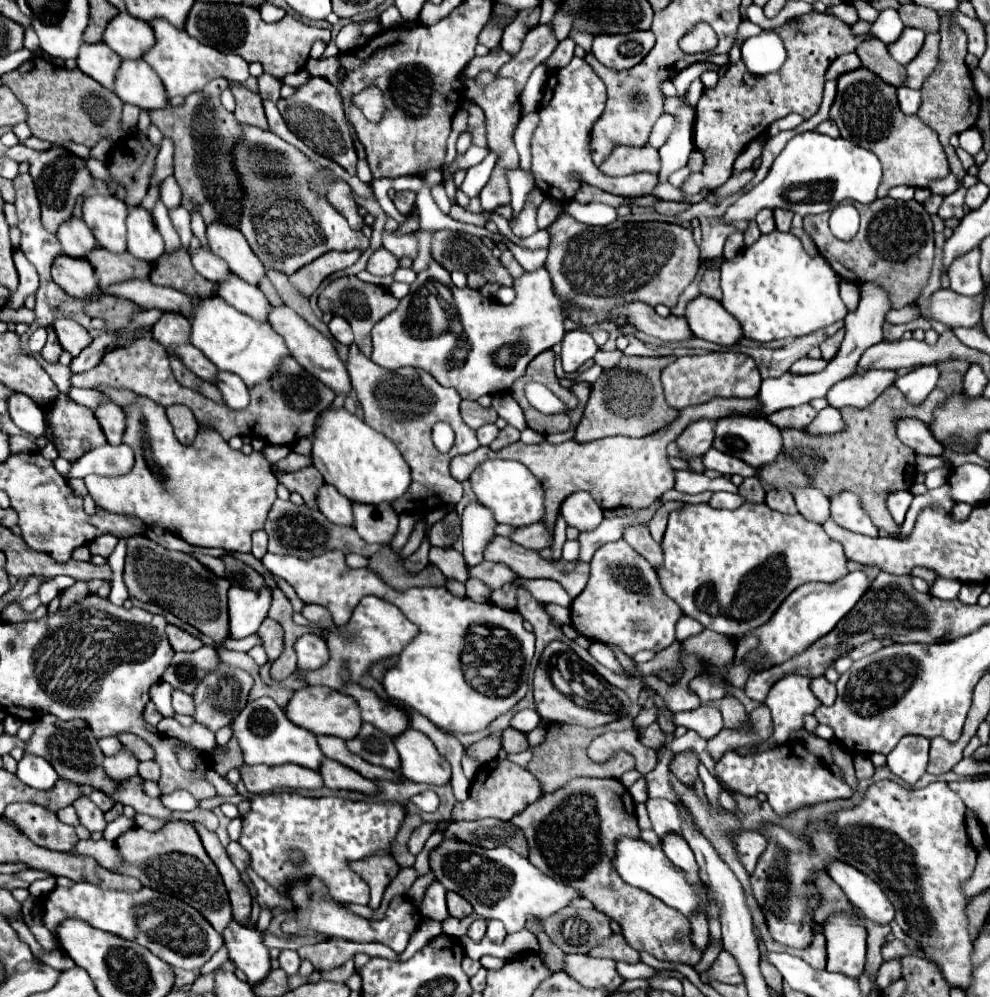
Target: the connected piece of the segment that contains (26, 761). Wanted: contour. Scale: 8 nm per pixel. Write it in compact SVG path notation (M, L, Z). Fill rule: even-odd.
M25 754L23 760L19 762L17 778L23 784L37 788L37 790L53 788L59 780L57 772L51 768L51 764L47 760L43 760L41 756L29 756L29 754Z

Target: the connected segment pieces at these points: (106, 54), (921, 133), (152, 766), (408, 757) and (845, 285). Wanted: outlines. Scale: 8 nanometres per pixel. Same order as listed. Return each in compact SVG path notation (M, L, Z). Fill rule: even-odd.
M103 42L99 44L81 44L79 56L77 56L77 66L103 84L105 88L113 88L115 82L115 72L121 66L121 58Z
M857 68L839 78L831 120L841 130L843 138L871 150L881 160L883 180L877 192L879 198L885 198L887 190L899 184L927 188L931 180L949 174L945 148L941 146L939 136L917 116L903 114L897 104L897 88L885 84L867 68Z
M141 762L139 764L139 774L145 778L145 780L153 780L157 782L161 772L159 772L159 766L155 762Z
M407 728L407 732L393 738L401 758L399 774L413 782L447 784L451 780L449 764L439 756L435 744L423 732Z
M841 282L841 298L845 302L845 306L849 312L855 310L859 304L859 292L857 292L857 284L853 282Z

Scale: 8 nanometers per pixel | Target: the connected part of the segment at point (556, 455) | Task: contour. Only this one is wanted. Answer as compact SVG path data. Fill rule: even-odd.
M715 398L701 406L683 408L673 424L663 426L661 430L653 432L645 438L627 438L627 436L611 436L611 438L599 438L593 442L577 444L575 440L567 440L561 444L549 444L541 442L535 446L527 446L523 442L515 442L505 446L499 452L493 452L487 446L477 448L475 452L467 456L457 456L451 462L451 476L459 482L465 482L469 478L469 472L481 464L485 458L507 458L517 460L525 464L531 474L543 484L545 490L545 516L543 524L549 532L555 530L555 522L561 510L563 500L579 490L589 492L597 504L603 510L615 510L615 508L647 508L651 506L659 496L663 496L667 490L673 488L675 476L673 468L667 462L667 444L677 440L677 436L697 420L719 420L731 414L745 414L745 416L759 416L761 404L759 398Z

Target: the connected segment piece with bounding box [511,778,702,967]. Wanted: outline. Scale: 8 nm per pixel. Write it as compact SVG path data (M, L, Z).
M571 780L571 784L565 784L553 794L543 794L511 822L521 828L527 838L529 862L559 884L579 890L583 898L589 898L595 904L597 910L617 920L631 948L637 952L645 950L661 961L692 967L699 963L702 953L691 944L689 920L679 916L673 908L667 908L661 900L655 900L655 896L623 882L613 868L615 838L623 834L639 836L635 802L619 780Z

